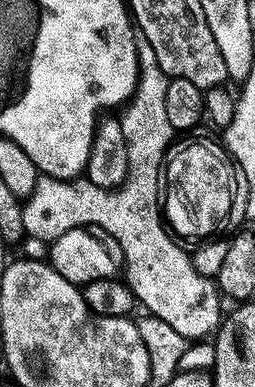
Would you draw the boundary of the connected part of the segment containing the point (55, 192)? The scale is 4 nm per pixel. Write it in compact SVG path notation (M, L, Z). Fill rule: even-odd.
M144 39L138 40L138 71L138 88L120 116L124 138L127 139L128 162L130 163L126 183L117 191L106 191L90 184L86 178L71 180L67 183L64 180L54 180L51 176L42 176L22 209L24 230L29 239L53 242L77 228L87 230L103 228L107 232L105 235L111 241L114 239L122 247L123 257L121 256L121 259L124 261L124 272L127 272L125 275L134 292L135 301L141 307L143 304L149 315L168 322L172 329L183 335L186 340L202 342L217 333L224 319L224 311L222 312L224 300L217 283L198 273L191 253L181 248L183 245L171 235L164 223L164 212L160 207L160 185L164 180L166 153L176 140L174 127L168 122L168 102L166 101L171 79L164 74L164 70L160 70L160 62L156 62L156 53Z

